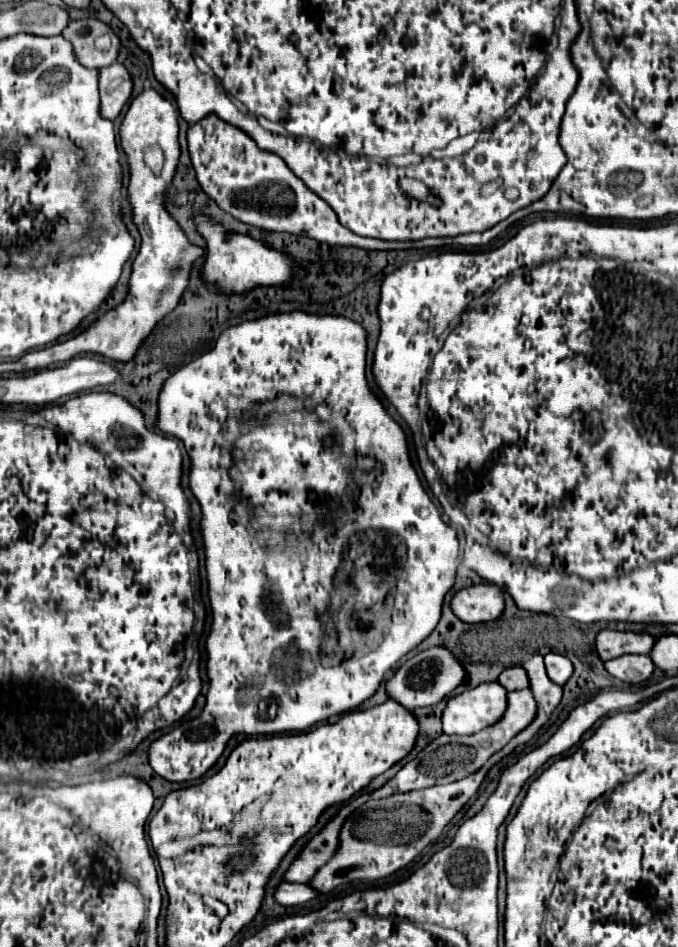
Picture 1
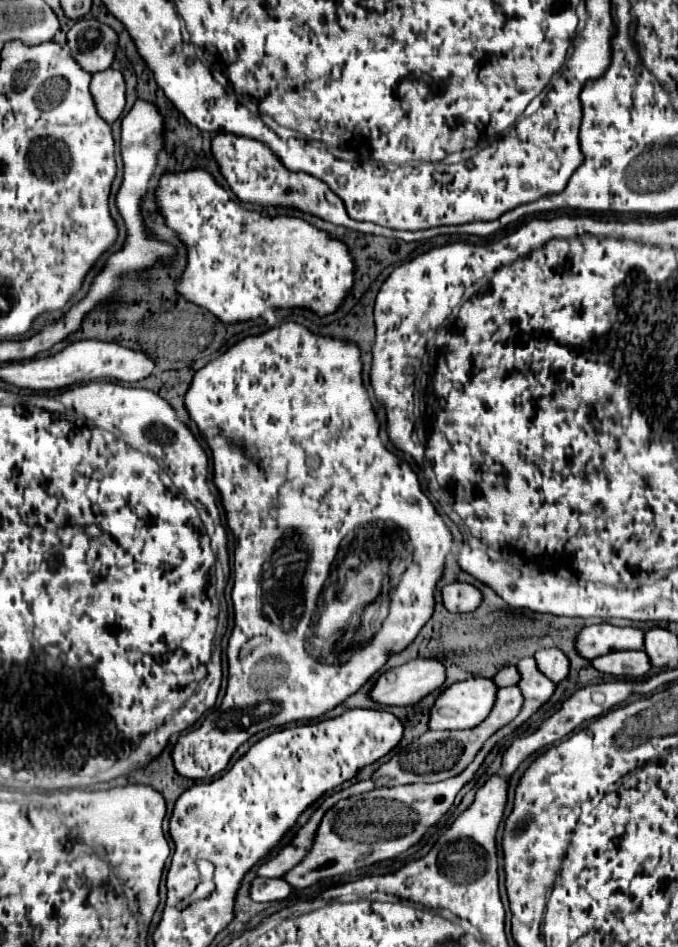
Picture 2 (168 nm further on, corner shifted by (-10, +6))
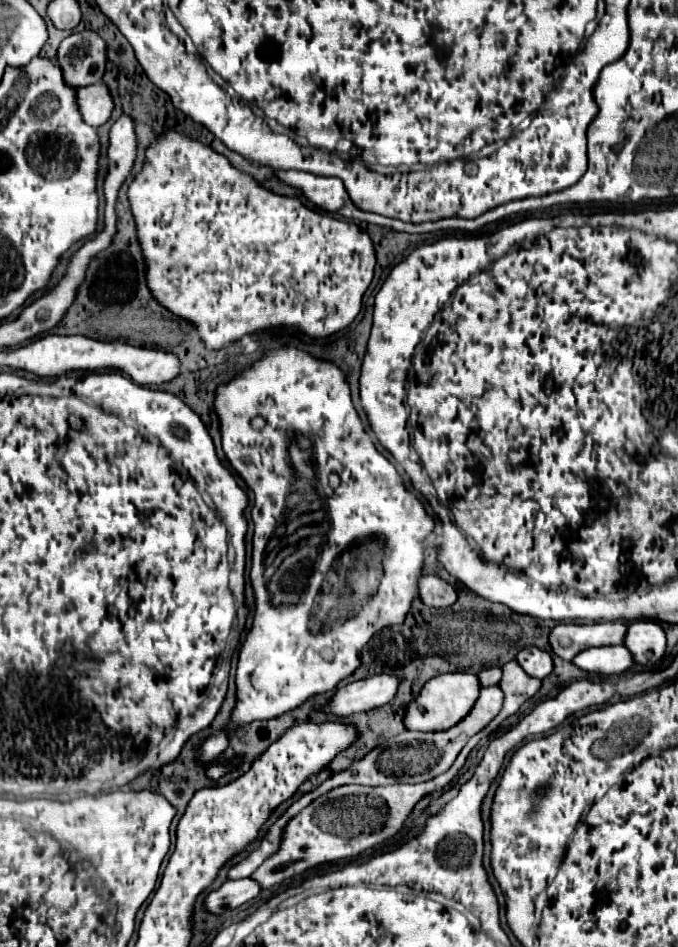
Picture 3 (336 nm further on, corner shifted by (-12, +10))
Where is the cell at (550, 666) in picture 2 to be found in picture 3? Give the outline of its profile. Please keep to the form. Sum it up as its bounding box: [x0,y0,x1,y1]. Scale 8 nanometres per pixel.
[516,647,552,679]

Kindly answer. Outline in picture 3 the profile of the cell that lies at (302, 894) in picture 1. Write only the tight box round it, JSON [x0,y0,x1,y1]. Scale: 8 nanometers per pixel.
[202,879,260,915]

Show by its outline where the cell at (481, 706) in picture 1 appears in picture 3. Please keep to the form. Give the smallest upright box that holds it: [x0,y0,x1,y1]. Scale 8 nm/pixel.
[404,673,480,731]

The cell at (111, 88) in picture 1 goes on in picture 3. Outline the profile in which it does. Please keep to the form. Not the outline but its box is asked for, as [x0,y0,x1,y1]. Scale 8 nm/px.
[78,83,114,127]

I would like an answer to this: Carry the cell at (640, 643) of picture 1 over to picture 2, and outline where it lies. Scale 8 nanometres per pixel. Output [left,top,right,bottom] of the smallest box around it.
[576,623,644,659]

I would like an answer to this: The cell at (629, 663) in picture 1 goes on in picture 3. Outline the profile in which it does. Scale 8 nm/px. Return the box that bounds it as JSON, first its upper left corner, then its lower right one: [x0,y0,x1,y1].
[572,645,634,675]

